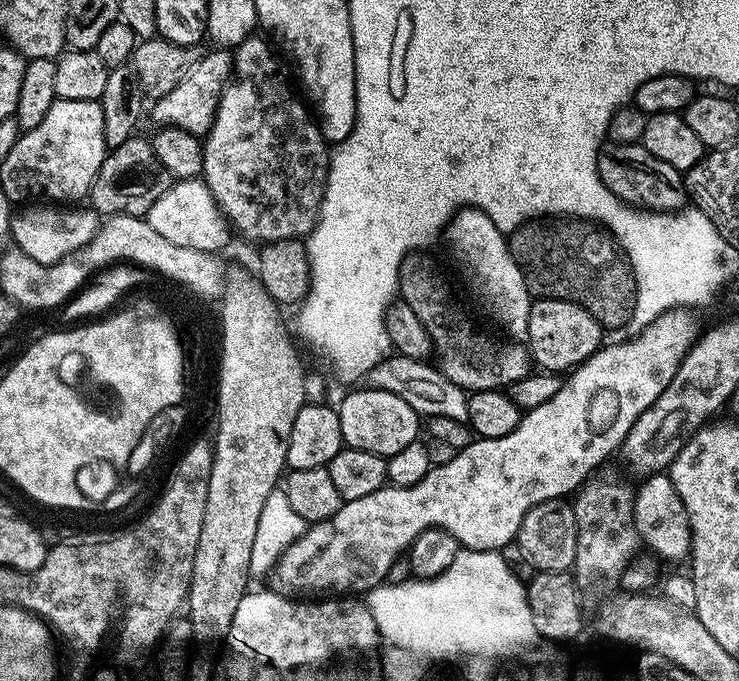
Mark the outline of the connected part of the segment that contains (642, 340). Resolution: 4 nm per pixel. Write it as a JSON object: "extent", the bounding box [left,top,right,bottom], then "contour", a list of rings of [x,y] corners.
{"extent":[271,307,698,598],"contour":[[[683,307],[673,308],[665,312],[663,316],[659,316],[658,319],[652,321],[651,324],[647,324],[643,330],[637,331],[635,333],[637,336],[634,337],[633,340],[628,340],[625,344],[612,344],[609,348],[607,348],[607,346],[597,348],[583,364],[579,365],[579,367],[567,377],[569,380],[565,379],[563,381],[558,394],[556,394],[554,398],[542,402],[542,406],[527,409],[527,411],[521,415],[520,425],[510,434],[506,434],[502,438],[490,438],[489,440],[483,438],[473,439],[471,444],[467,444],[465,448],[459,449],[448,462],[433,466],[426,474],[426,478],[422,478],[422,482],[418,482],[414,486],[410,486],[409,488],[385,486],[374,490],[374,494],[366,494],[366,498],[343,501],[339,510],[335,512],[333,516],[317,524],[305,527],[302,535],[288,546],[288,549],[281,554],[275,564],[271,565],[271,591],[278,593],[280,596],[287,596],[289,598],[320,598],[325,594],[367,593],[369,590],[385,583],[392,561],[397,559],[405,550],[411,548],[412,543],[418,538],[418,534],[425,532],[428,528],[445,528],[465,549],[474,552],[494,552],[504,549],[507,544],[513,543],[517,534],[520,533],[522,518],[526,518],[526,514],[529,510],[547,500],[559,500],[561,498],[571,497],[573,493],[583,485],[584,481],[589,479],[589,477],[599,469],[596,467],[598,467],[615,448],[617,451],[617,449],[623,445],[636,419],[664,393],[665,388],[667,388],[672,379],[676,377],[676,372],[680,369],[680,364],[684,361],[684,356],[688,353],[690,345],[698,336],[696,324],[692,321],[692,316],[688,312],[691,311],[685,310]]]}

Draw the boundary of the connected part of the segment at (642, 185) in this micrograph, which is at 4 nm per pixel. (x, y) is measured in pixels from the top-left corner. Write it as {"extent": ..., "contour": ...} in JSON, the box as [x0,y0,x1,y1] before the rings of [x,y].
{"extent":[596,143,685,214],"contour":[[[617,143],[611,151],[611,156],[599,163],[596,169],[600,172],[601,182],[625,205],[639,206],[655,213],[671,214],[685,207],[685,177],[674,166],[662,162],[662,158],[654,158],[654,154],[644,149],[643,143]]]}

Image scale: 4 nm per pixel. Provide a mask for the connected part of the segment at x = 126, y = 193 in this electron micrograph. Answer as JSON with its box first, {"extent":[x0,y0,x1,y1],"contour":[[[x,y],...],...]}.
{"extent":[90,138,170,217],"contour":[[[131,138],[111,149],[105,155],[102,166],[92,183],[90,207],[100,213],[101,217],[139,216],[143,217],[158,198],[168,189],[170,175],[160,164],[147,139]]]}

